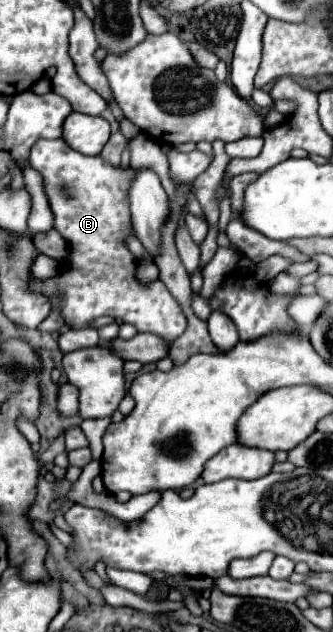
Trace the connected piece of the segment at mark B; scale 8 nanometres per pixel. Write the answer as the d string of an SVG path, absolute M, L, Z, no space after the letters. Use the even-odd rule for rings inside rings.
M62 137L36 141L30 149L30 165L44 175L46 193L54 213L54 229L70 245L70 257L56 277L34 281L32 285L50 295L52 305L60 307L64 321L74 329L88 327L92 319L110 315L136 325L142 333L154 333L166 343L176 341L186 331L186 315L182 313L182 307L162 281L146 287L136 281L136 259L124 247L124 237L132 229L126 199L132 169L120 171L100 157L76 153ZM58 289L64 291L62 303L56 301Z

